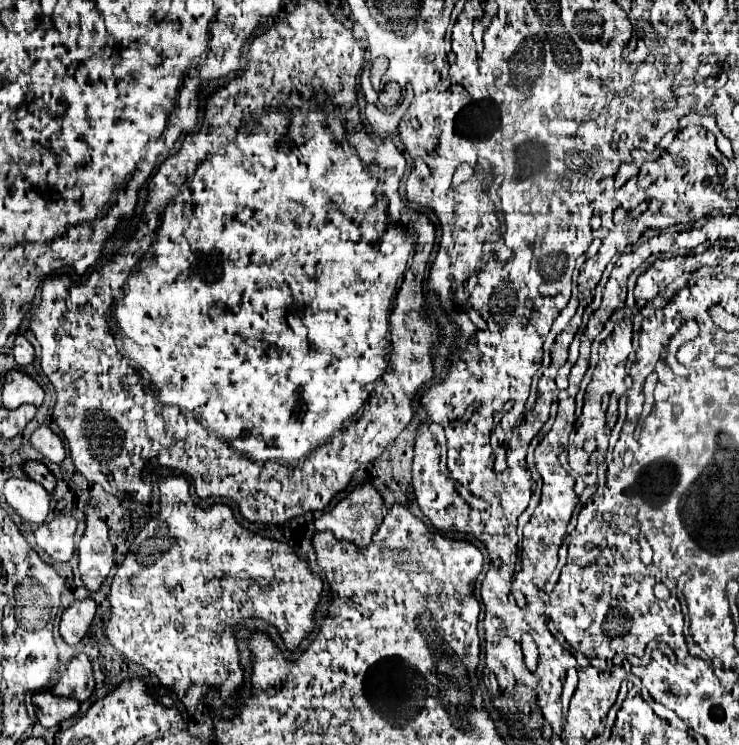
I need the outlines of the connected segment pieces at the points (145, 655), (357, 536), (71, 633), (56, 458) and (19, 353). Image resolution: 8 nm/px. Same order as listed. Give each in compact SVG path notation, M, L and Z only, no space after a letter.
M163 478L159 490L159 516L151 518L135 538L113 578L109 592L113 614L105 628L105 636L117 652L157 674L161 684L175 690L185 708L193 712L207 686L219 688L221 696L229 700L243 682L233 626L245 618L263 618L275 624L289 650L297 650L301 640L313 630L313 612L319 604L323 582L319 576L311 574L307 560L297 558L289 544L261 538L259 534L241 528L229 506L215 504L209 510L195 506L185 478Z
M365 482L343 498L331 512L325 512L317 522L317 530L331 530L337 540L349 540L357 546L367 546L383 518L383 500L379 492Z
M85 598L85 600L77 600L71 608L67 608L63 612L61 618L61 636L69 646L77 646L89 632L89 626L95 618L95 610L97 604L93 598Z
M41 424L29 438L29 444L39 450L43 454L45 460L51 460L51 462L63 462L65 458L65 446L61 442L61 438L57 434L51 432L51 428L47 424Z
M17 336L15 346L13 346L13 354L15 354L15 362L19 366L27 366L35 360L35 350L33 350L33 346L29 344L29 340L25 336Z

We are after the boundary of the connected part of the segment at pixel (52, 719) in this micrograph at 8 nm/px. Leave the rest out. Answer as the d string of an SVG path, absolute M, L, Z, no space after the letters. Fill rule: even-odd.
M41 692L37 696L37 720L43 728L55 728L63 720L69 720L77 714L79 702L69 698L57 698L51 692Z

